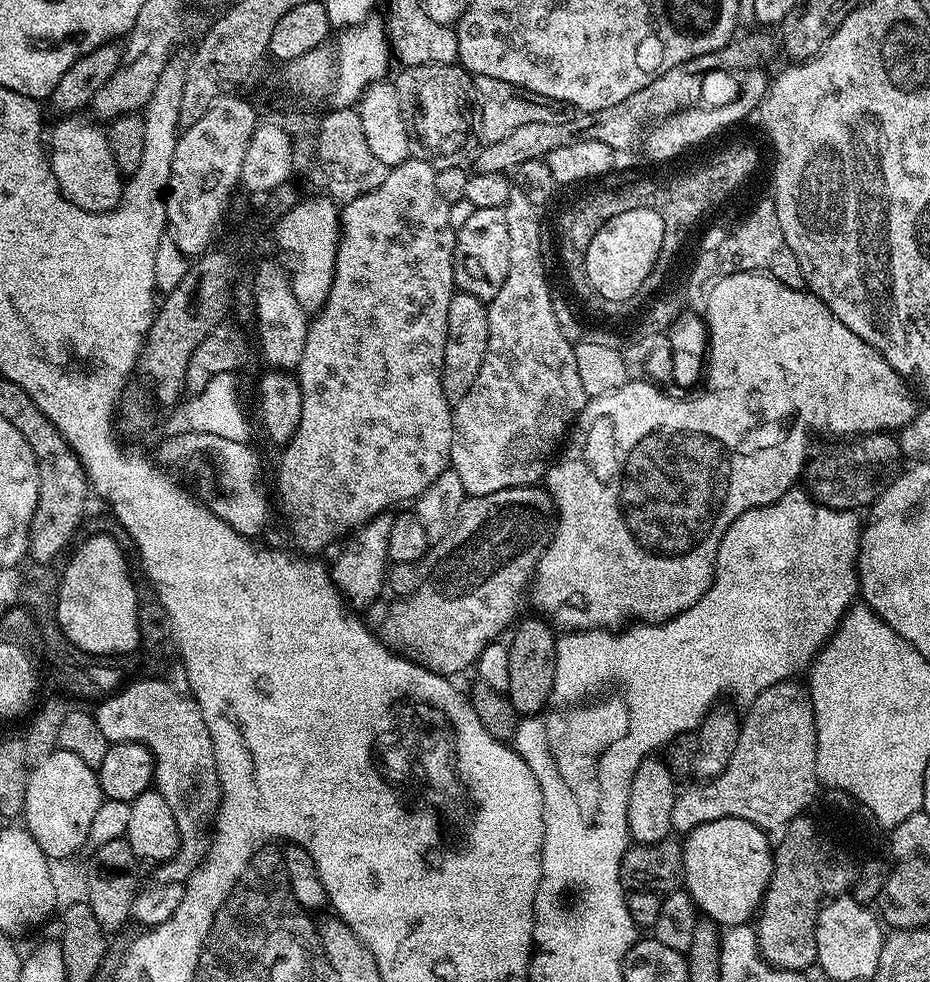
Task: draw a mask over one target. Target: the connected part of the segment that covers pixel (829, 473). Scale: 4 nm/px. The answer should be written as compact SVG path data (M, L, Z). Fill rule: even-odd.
M870 432L867 436L858 436L841 444L844 445L836 452L836 464L827 464L824 460L813 459L807 465L802 477L803 487L813 500L827 508L836 508L840 512L861 510L860 508L867 509L884 493L886 486L890 486L890 482L896 480L896 477L902 471L899 439L895 435L886 432Z

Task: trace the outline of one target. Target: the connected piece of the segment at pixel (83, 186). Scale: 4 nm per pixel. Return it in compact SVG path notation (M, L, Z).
M64 114L59 119L52 128L50 159L60 192L87 212L111 212L120 204L126 180L110 150L107 131L88 114Z

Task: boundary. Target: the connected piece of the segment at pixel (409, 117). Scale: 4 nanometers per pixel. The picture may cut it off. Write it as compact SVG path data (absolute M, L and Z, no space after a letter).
M459 63L423 64L399 71L394 76L398 106L402 106L404 121L414 126L411 137L415 151L428 158L458 155L474 128L473 77Z

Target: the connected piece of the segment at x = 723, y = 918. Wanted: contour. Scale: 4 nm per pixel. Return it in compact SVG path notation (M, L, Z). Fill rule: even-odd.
M718 818L718 822L706 822L683 837L683 887L692 895L697 909L717 926L730 929L736 924L747 924L759 913L764 902L764 891L772 877L773 849L770 844L768 848L768 836L769 833L754 826L754 822L746 822L742 818Z

